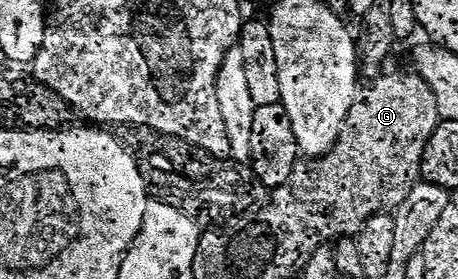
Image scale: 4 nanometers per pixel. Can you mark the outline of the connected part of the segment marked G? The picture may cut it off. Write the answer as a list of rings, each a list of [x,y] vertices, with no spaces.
[[[416,74],[408,75],[384,75],[370,85],[367,96],[356,99],[348,114],[355,124],[327,153],[323,192],[315,192],[315,204],[327,208],[323,232],[331,224],[331,232],[338,232],[342,238],[354,237],[363,231],[369,217],[394,213],[420,179],[425,146],[437,130],[440,116],[427,82]]]

